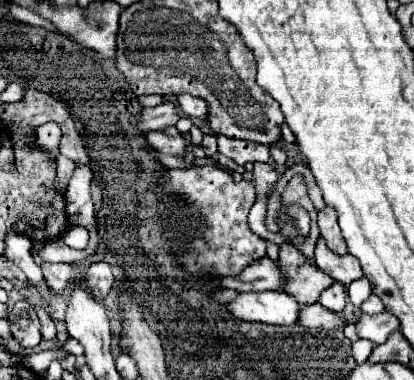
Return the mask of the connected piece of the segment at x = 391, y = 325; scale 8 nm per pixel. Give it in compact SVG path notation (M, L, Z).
M382 311L378 315L362 315L356 323L356 329L362 339L370 339L372 343L380 345L388 339L390 333L398 331L398 319L388 311Z

